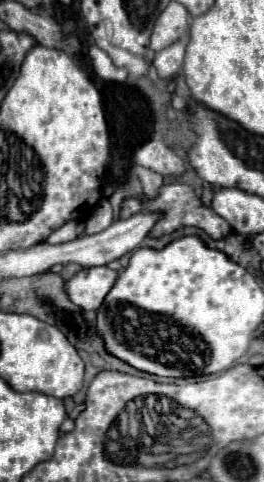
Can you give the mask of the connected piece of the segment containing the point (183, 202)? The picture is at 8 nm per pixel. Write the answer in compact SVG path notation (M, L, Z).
M183 183L163 185L161 191L159 191L159 197L153 199L153 201L147 201L147 203L141 203L141 201L137 201L137 199L129 199L129 201L125 201L125 203L123 203L123 209L121 209L121 217L127 219L129 215L133 215L133 213L137 213L137 211L143 211L143 209L163 211L163 213L165 213L165 217L163 217L163 219L153 227L153 231L151 231L153 237L161 237L161 235L173 233L175 229L179 229L179 227L187 227L187 225L199 227L199 229L203 229L205 233L209 233L211 237L215 237L215 239L225 237L225 235L231 233L229 223L227 223L223 217L219 217L213 209L207 209L207 207L205 207L197 197L195 197L193 189L191 189L189 185L183 185Z

